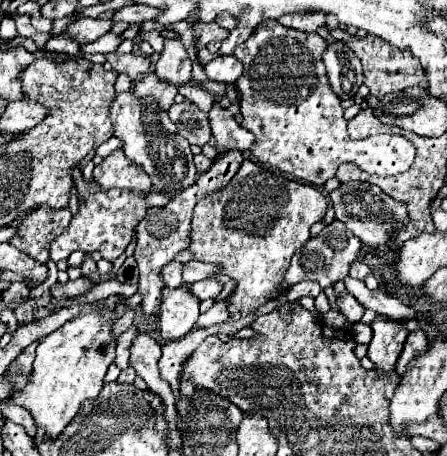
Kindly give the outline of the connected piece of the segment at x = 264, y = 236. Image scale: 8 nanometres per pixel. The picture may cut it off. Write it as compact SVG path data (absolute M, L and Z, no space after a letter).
M245 159L227 187L203 197L195 205L193 223L191 223L193 243L191 243L189 251L199 261L221 265L223 267L221 273L237 279L237 289L233 291L233 297L229 299L227 307L229 307L231 315L237 311L241 311L243 315L249 315L257 307L267 303L269 299L283 293L283 291L279 291L279 285L281 285L281 279L287 271L287 265L289 265L293 253L309 241L311 225L325 217L327 207L329 207L327 199L317 187L285 179L283 175L267 171L259 163Z

